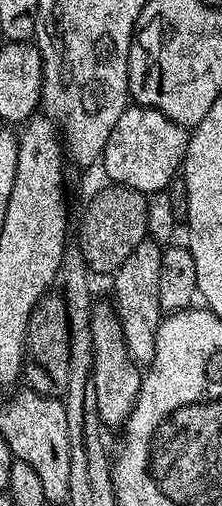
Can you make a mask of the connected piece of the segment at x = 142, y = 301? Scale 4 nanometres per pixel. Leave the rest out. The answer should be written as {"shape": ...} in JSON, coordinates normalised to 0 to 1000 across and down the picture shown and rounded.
{"shape":[[[689,472],[640,476],[631,488],[613,488],[613,496],[595,496],[595,504],[577,504],[577,512],[559,512],[559,520],[505,547],[505,555],[514,555],[505,601],[514,613],[532,617],[541,646],[559,654],[559,670],[568,684],[586,690],[586,704],[626,717],[689,713],[703,694],[703,654],[739,625],[721,607],[721,512],[730,510],[730,494],[734,486]]]}

